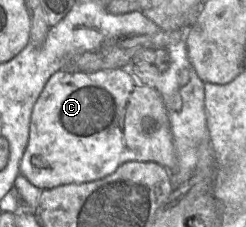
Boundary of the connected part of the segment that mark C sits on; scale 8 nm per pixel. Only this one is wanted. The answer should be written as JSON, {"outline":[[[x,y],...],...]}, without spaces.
{"outline":[[[124,68],[92,73],[58,71],[53,74],[33,107],[29,140],[20,161],[19,175],[35,187],[45,190],[102,179],[130,161],[154,162],[165,168],[173,166],[177,187],[180,186],[171,122],[161,94]]]}

